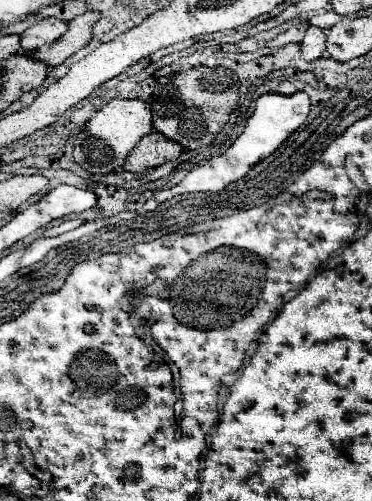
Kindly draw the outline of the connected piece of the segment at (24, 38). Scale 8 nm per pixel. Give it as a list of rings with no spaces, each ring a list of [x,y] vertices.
[[[45,17],[43,21],[39,21],[37,25],[29,27],[23,35],[21,35],[21,47],[25,51],[35,51],[45,43],[51,43],[55,39],[59,39],[63,33],[67,31],[67,23],[55,17]]]

